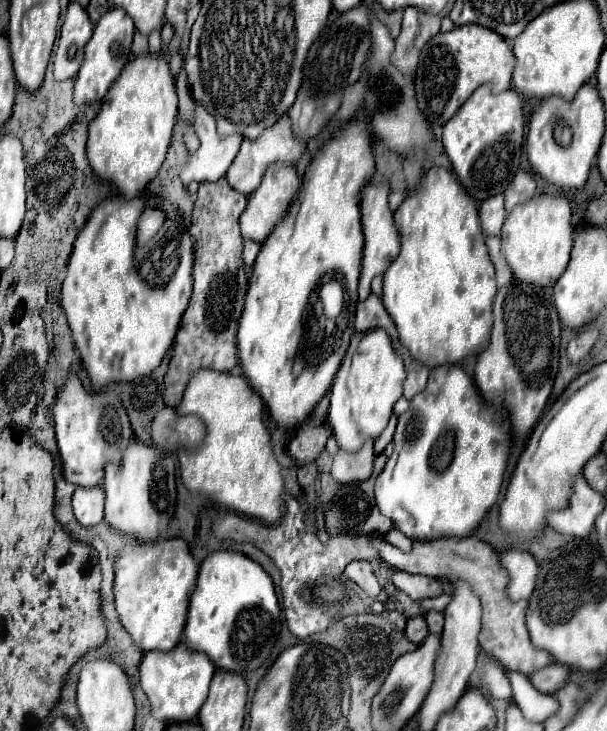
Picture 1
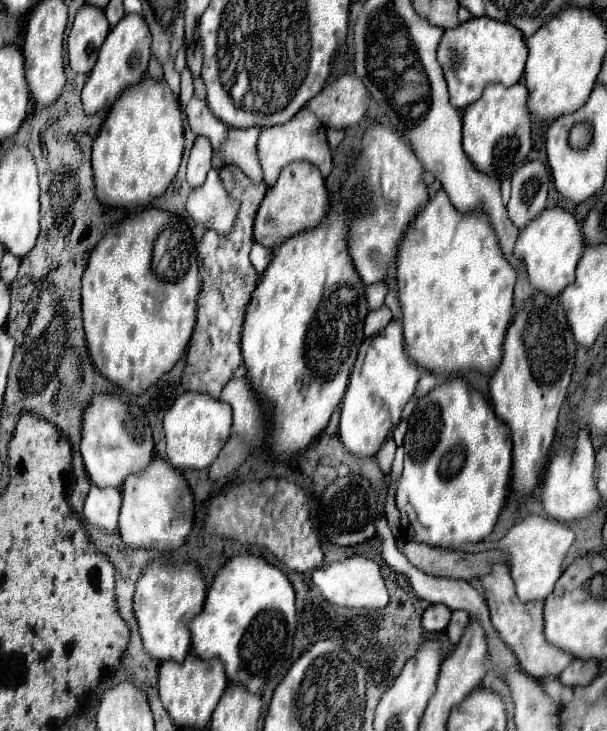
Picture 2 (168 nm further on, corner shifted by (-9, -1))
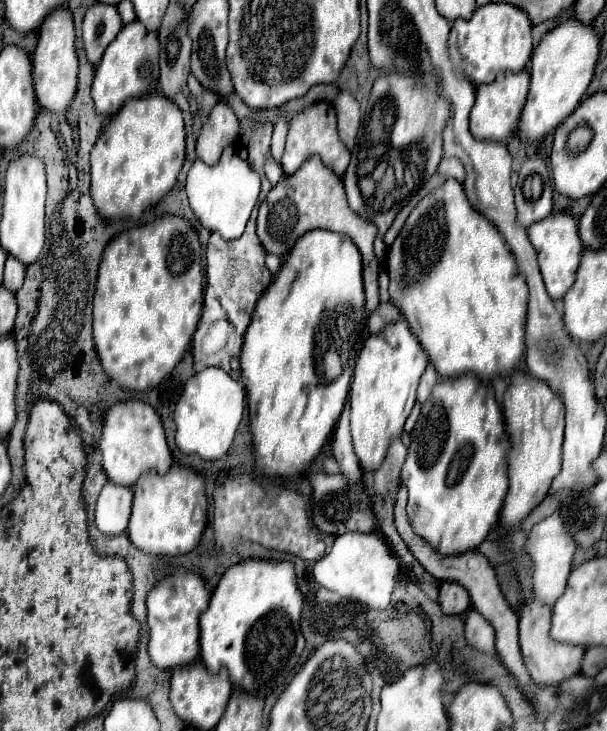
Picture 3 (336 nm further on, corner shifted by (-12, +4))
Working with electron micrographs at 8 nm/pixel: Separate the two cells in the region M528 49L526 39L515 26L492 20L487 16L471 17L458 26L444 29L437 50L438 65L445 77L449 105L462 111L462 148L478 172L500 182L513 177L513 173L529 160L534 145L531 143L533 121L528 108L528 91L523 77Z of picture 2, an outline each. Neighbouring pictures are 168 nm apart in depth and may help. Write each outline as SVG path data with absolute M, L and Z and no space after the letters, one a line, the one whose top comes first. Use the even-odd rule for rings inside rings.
M487 16L471 17L467 22L444 29L436 56L445 77L449 105L463 111L479 100L485 86L491 83L506 87L517 84L523 80L527 55L526 39L520 30Z
M523 80L513 86L491 83L485 86L479 100L462 111L462 148L478 172L500 182L529 160L533 121L528 108L528 91Z

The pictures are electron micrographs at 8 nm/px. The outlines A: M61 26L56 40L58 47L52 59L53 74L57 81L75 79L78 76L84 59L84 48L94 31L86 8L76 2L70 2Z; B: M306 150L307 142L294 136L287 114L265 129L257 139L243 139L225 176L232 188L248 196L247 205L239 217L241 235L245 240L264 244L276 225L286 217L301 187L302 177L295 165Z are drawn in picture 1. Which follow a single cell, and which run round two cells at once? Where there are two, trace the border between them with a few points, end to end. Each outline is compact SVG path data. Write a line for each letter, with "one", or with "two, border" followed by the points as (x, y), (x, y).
A: one
B: two, border (294, 166), (281, 163), (272, 164), (264, 172), (259, 185), (248, 196)

